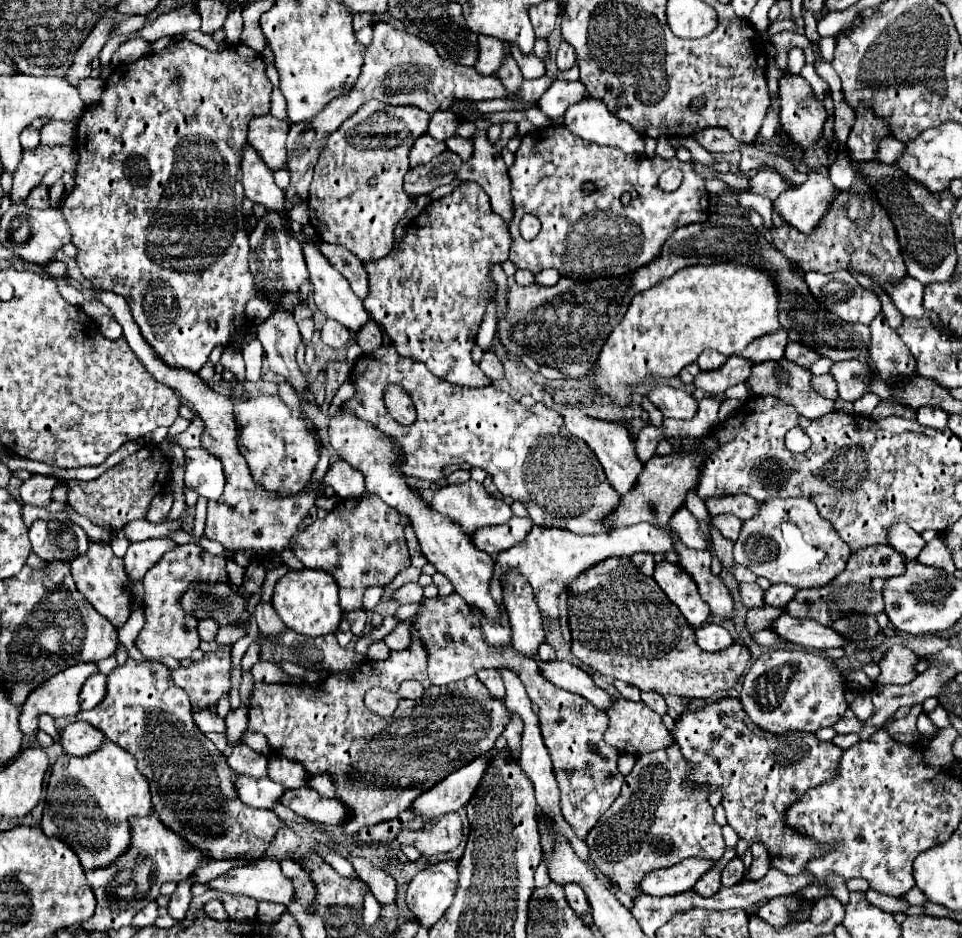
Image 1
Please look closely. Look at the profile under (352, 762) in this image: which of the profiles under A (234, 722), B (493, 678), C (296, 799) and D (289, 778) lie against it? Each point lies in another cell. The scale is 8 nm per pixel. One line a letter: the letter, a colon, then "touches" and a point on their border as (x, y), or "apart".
A: touches (247, 717)
B: touches (487, 688)
C: touches (346, 808)
D: touches (295, 761)

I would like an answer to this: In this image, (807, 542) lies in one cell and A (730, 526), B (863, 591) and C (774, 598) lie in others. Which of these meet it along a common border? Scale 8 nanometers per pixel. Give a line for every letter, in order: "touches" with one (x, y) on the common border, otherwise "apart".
A: touches (739, 532)
B: touches (831, 580)
C: touches (786, 584)

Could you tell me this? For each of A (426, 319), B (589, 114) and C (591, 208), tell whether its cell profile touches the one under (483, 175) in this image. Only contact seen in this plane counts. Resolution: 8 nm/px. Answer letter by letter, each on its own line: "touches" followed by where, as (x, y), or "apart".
A: touches (488, 200)
B: apart
C: touches (511, 196)

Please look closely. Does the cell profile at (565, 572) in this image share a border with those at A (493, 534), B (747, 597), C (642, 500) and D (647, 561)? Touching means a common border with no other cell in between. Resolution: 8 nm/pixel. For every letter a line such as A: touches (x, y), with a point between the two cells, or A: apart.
A: touches (515, 544)
B: apart
C: touches (636, 524)
D: touches (643, 551)

